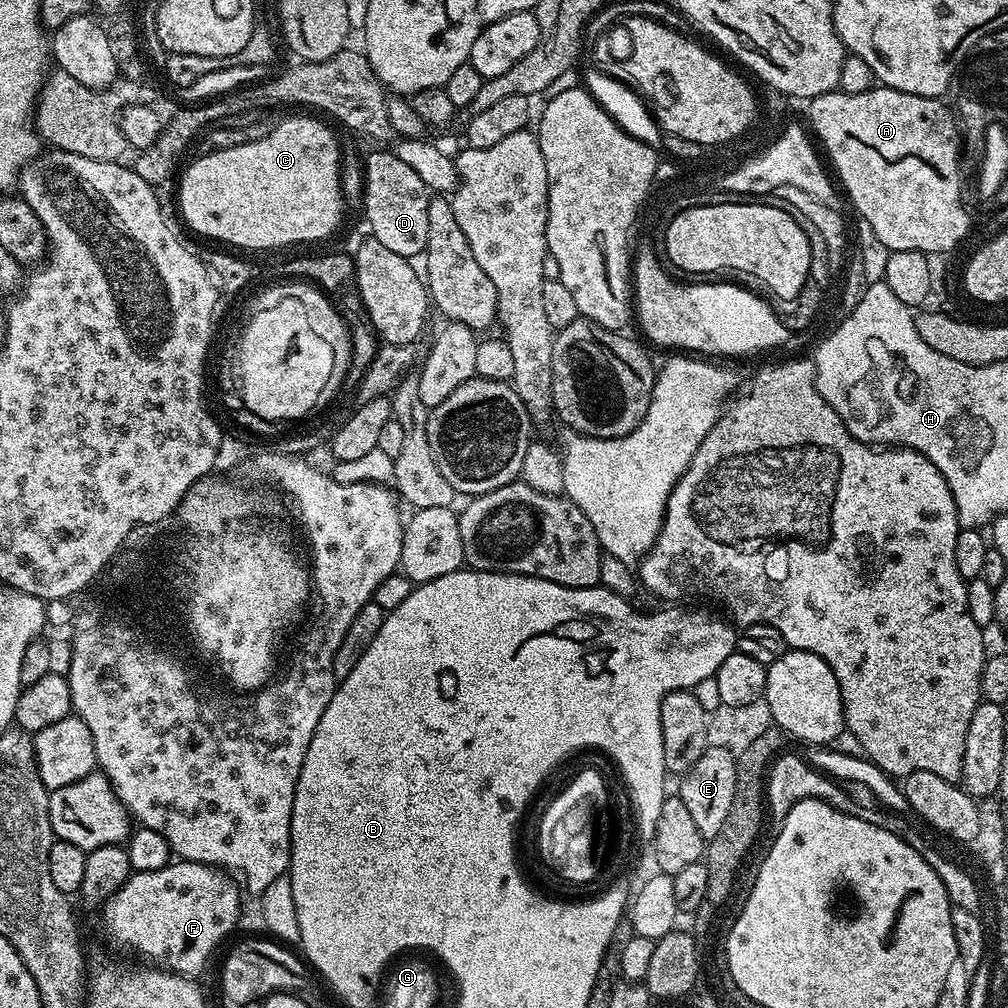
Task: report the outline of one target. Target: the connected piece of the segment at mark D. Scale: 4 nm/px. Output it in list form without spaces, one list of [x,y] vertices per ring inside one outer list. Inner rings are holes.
[[[392,150],[370,153],[368,161],[362,164],[362,171],[362,209],[364,208],[364,216],[372,227],[371,239],[382,242],[382,246],[394,250],[394,254],[402,254],[409,258],[419,257],[426,246],[426,238],[430,235],[430,189],[423,184],[417,171],[411,166],[406,166]]]

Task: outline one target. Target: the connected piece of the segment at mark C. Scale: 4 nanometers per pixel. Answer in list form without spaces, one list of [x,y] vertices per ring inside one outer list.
[[[292,116],[289,120],[284,120],[281,124],[278,122],[272,124],[272,129],[270,130],[270,134],[266,134],[266,138],[258,138],[254,142],[246,142],[242,146],[230,146],[226,150],[216,150],[208,156],[201,156],[199,158],[193,159],[193,164],[189,166],[188,169],[183,172],[179,177],[180,180],[180,212],[184,215],[184,220],[189,224],[190,227],[193,228],[196,232],[201,232],[204,236],[209,236],[212,240],[221,240],[224,243],[224,246],[230,246],[226,244],[237,244],[240,248],[280,248],[283,244],[304,244],[307,240],[324,240],[328,235],[331,234],[332,231],[335,230],[336,227],[340,224],[340,215],[343,214],[344,210],[346,211],[346,203],[344,201],[343,190],[340,187],[340,176],[342,173],[342,161],[340,162],[340,144],[336,141],[336,136],[331,132],[330,129],[327,128],[326,125],[323,124],[320,120],[315,120],[312,116]]]

